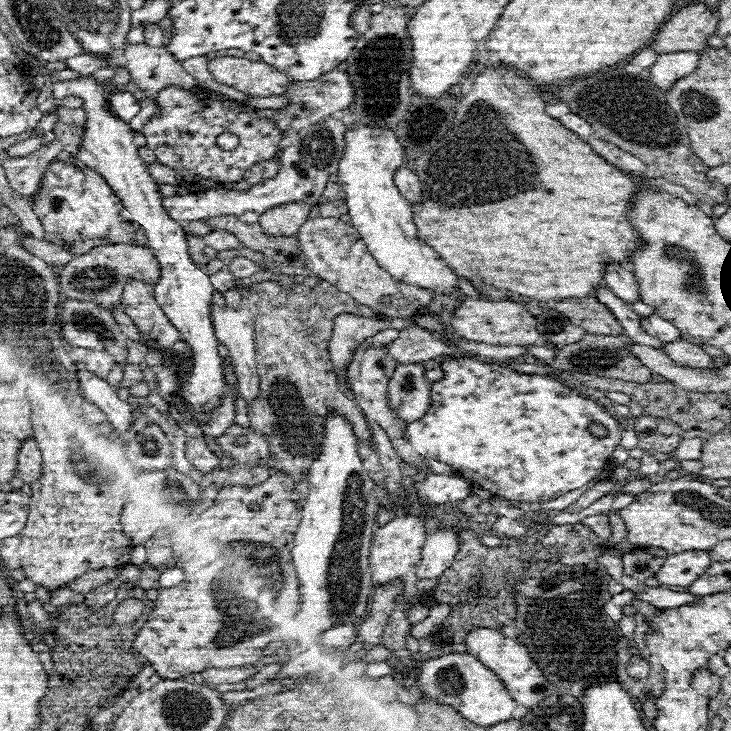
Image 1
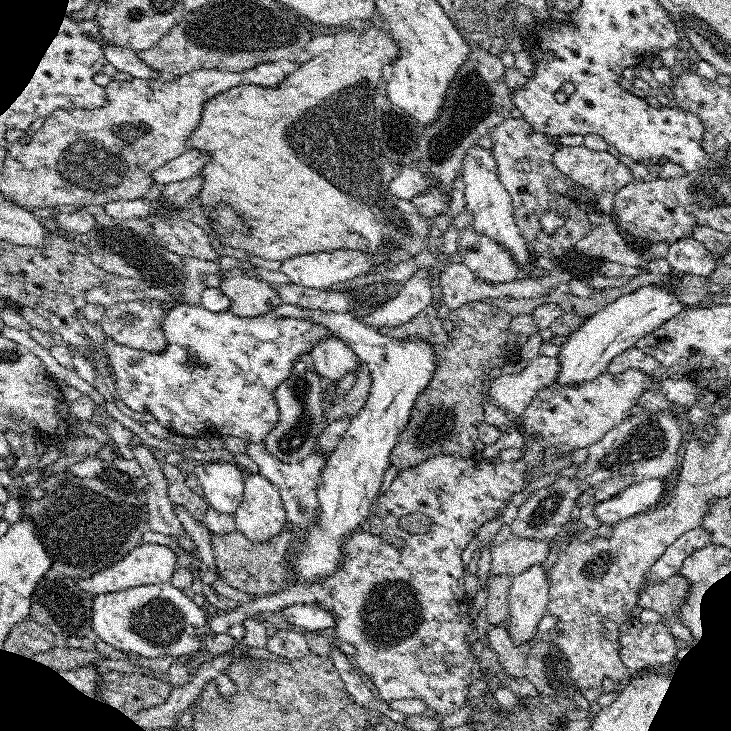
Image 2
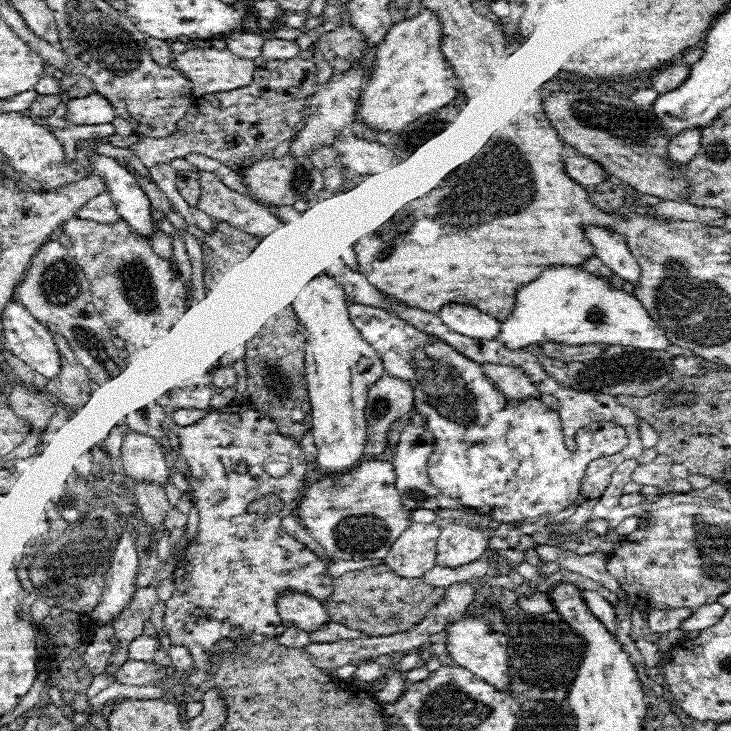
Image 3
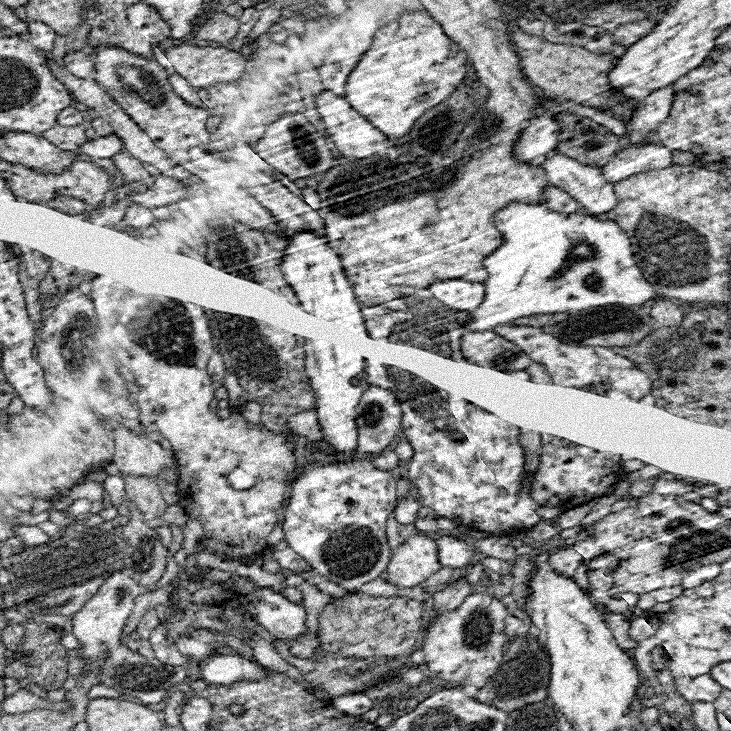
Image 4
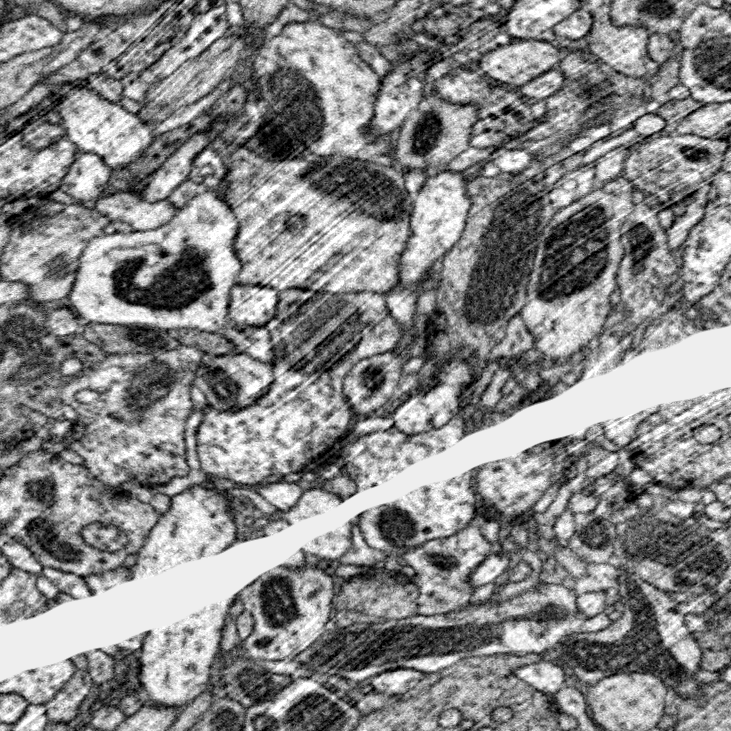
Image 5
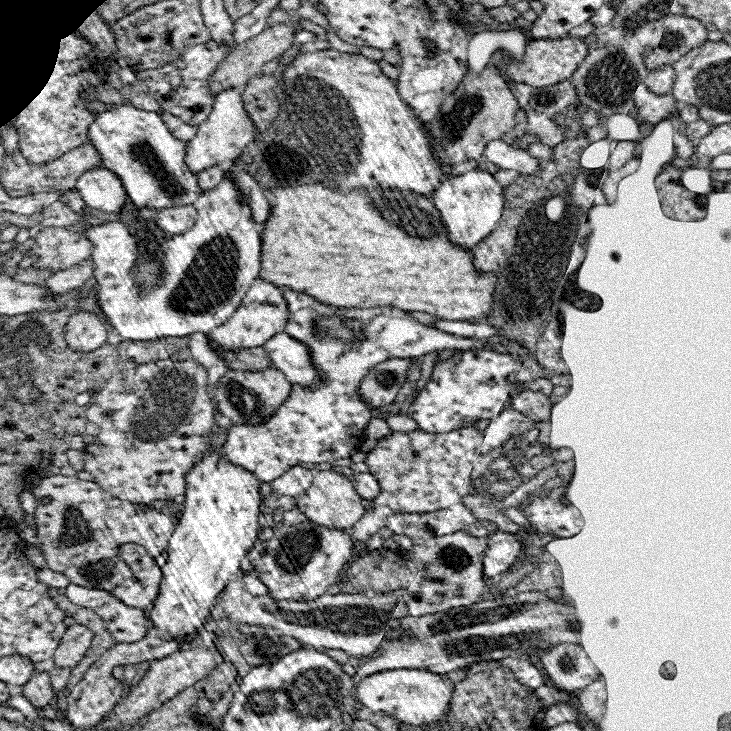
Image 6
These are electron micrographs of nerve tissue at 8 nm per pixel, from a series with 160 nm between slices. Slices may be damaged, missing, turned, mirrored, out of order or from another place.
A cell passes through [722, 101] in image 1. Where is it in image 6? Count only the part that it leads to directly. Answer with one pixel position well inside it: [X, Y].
[62, 173]

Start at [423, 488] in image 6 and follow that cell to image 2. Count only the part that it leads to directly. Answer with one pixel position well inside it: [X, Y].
[298, 483]

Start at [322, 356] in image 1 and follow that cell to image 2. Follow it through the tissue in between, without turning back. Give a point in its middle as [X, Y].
[447, 417]

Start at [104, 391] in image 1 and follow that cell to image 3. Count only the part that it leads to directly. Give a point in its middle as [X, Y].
[23, 335]

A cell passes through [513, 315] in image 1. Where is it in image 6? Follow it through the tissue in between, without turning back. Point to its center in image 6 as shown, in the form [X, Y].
[248, 398]

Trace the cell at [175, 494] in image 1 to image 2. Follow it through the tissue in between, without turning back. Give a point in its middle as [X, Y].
[515, 556]

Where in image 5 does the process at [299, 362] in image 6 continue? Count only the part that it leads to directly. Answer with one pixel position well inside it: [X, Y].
[175, 277]

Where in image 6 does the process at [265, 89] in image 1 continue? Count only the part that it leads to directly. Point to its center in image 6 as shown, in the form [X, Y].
[545, 62]

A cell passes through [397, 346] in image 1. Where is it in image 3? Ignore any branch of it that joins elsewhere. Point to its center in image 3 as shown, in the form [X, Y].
[390, 400]

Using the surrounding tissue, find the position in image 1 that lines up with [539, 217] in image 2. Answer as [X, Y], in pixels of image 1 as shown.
[257, 143]

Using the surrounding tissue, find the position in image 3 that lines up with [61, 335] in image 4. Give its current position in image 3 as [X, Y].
[42, 269]

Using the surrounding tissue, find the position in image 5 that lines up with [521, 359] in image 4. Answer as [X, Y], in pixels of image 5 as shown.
[200, 374]

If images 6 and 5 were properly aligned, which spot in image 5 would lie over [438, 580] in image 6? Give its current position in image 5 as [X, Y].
[448, 573]

